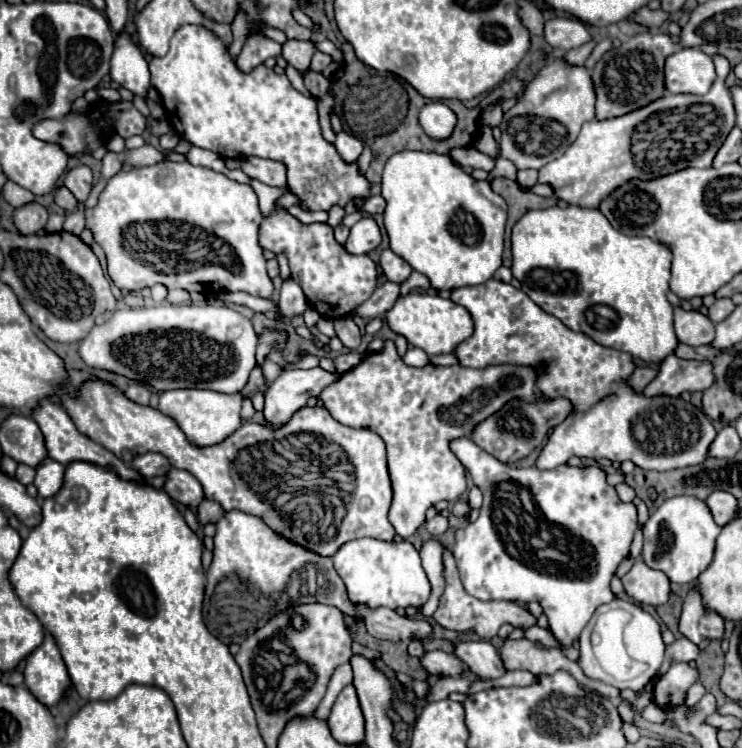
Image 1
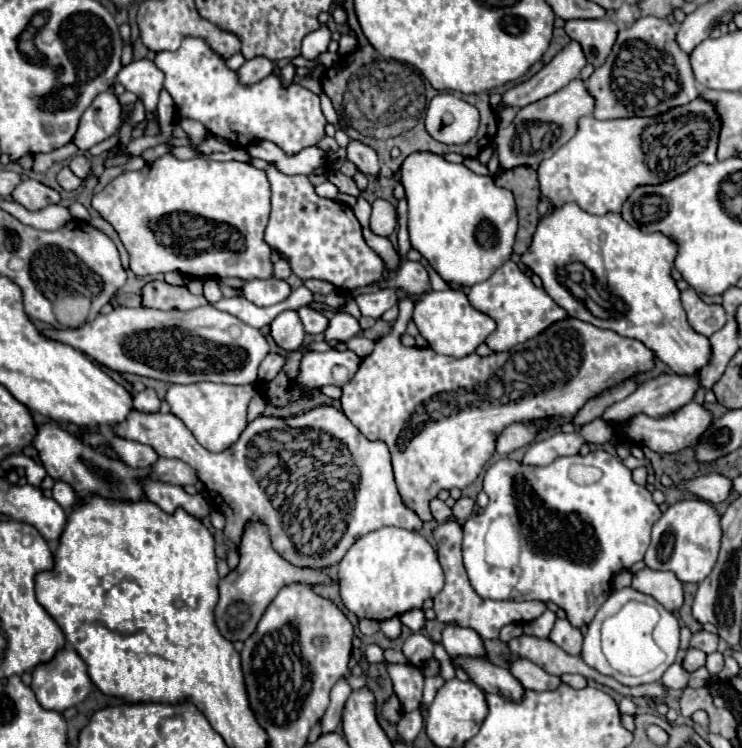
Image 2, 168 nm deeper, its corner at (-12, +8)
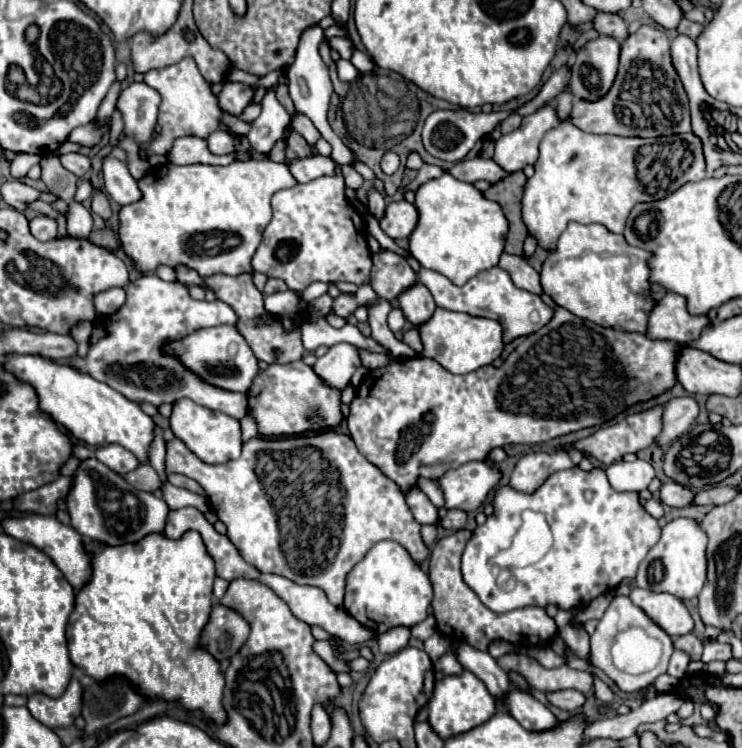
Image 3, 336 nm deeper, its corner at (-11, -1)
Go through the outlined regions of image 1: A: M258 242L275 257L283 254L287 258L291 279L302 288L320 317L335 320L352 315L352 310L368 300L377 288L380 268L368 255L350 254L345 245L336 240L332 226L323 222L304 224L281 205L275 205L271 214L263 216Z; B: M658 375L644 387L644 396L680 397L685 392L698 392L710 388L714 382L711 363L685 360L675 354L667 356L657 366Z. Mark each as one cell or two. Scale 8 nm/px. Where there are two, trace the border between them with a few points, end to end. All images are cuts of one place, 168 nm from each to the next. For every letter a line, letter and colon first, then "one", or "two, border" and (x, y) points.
A: one
B: one

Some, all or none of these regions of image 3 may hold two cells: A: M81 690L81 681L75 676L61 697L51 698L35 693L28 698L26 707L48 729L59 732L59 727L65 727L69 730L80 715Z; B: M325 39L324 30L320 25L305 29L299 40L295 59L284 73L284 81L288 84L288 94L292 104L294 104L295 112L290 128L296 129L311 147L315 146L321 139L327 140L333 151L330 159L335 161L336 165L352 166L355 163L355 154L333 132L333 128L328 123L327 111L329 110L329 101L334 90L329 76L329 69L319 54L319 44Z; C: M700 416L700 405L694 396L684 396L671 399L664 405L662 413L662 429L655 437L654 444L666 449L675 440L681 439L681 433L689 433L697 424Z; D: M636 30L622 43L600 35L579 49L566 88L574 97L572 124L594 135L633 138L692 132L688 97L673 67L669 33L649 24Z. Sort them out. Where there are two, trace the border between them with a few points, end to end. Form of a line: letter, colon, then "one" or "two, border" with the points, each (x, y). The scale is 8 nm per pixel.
A: one
B: two, border (295, 113), (298, 112), (306, 116), (322, 138)
C: one
D: two, border (621, 43), (616, 77), (606, 95), (596, 100), (574, 100)

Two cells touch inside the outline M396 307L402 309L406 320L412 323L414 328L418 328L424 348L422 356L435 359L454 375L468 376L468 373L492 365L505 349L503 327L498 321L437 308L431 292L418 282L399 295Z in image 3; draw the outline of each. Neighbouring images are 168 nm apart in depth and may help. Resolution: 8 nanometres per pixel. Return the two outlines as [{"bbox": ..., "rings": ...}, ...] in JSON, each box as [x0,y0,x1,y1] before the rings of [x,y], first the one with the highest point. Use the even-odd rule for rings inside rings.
[{"bbox":[396,282,437,328],"rings":[[[415,282],[411,289],[399,295],[396,307],[402,309],[406,320],[412,323],[414,328],[418,328],[431,319],[437,304],[432,300],[431,292],[428,292],[424,285]]]},{"bbox":[418,308,505,375],"rings":[[[436,308],[430,320],[418,327],[423,342],[423,357],[438,361],[454,375],[475,372],[486,365],[492,365],[505,349],[503,327],[493,319],[477,317],[463,312]]]}]

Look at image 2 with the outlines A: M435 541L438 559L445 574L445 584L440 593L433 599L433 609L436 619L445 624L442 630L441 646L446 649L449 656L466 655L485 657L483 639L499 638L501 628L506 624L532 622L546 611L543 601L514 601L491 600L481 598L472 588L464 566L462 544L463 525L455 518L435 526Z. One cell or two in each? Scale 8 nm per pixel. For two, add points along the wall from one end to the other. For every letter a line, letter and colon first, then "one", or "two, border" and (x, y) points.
A: two, border (445, 624), (454, 622), (458, 625), (469, 627), (483, 638)

